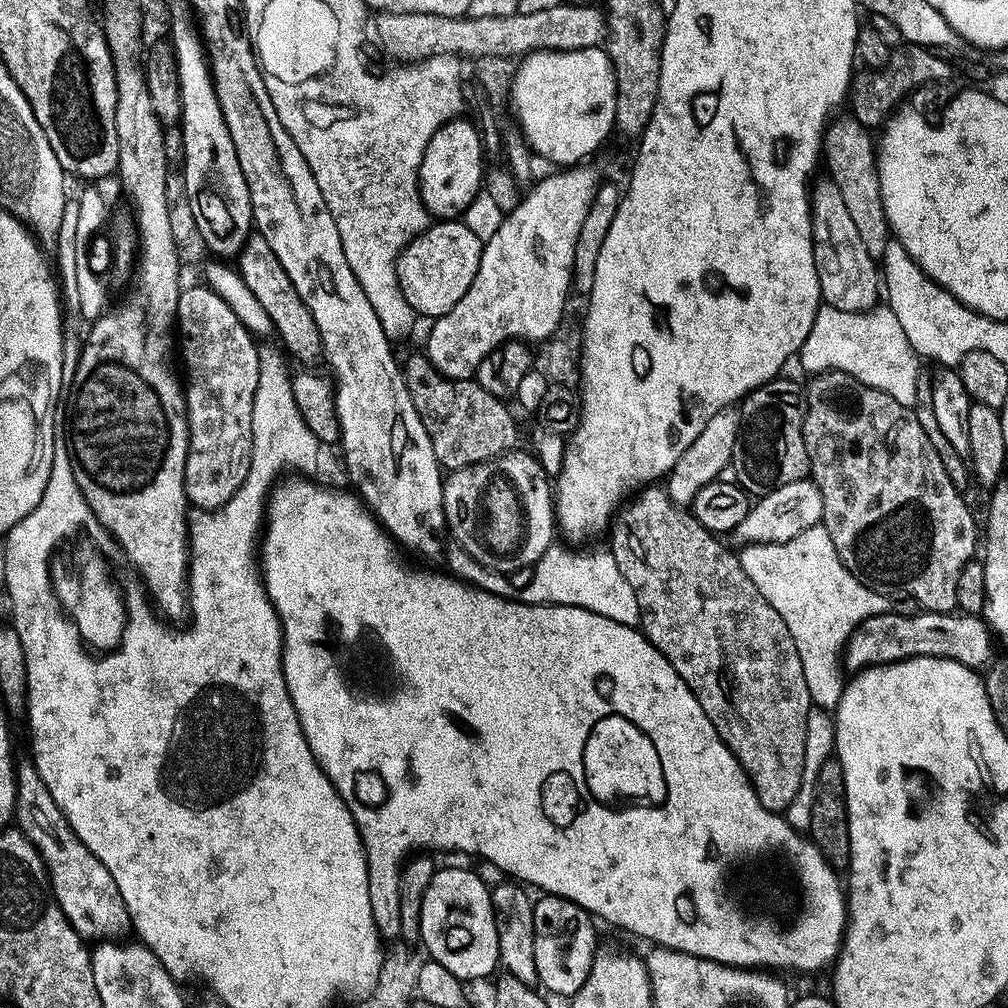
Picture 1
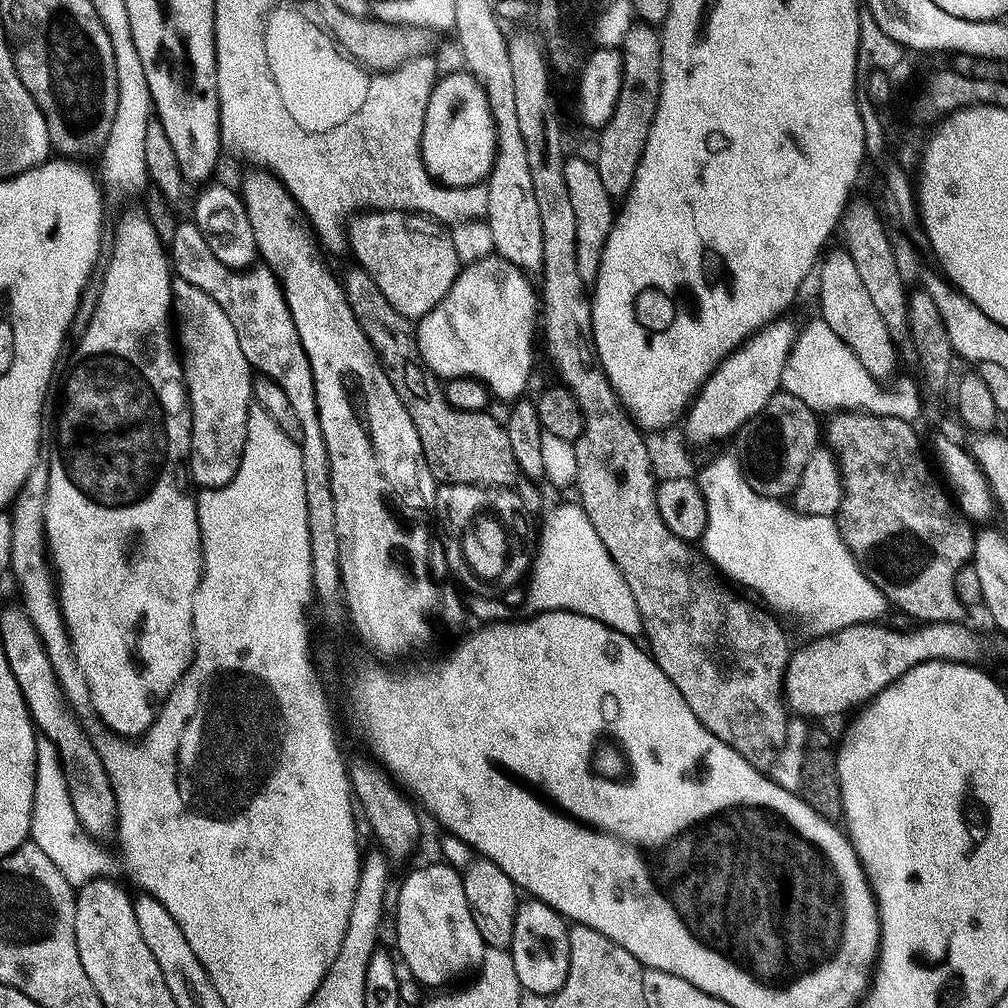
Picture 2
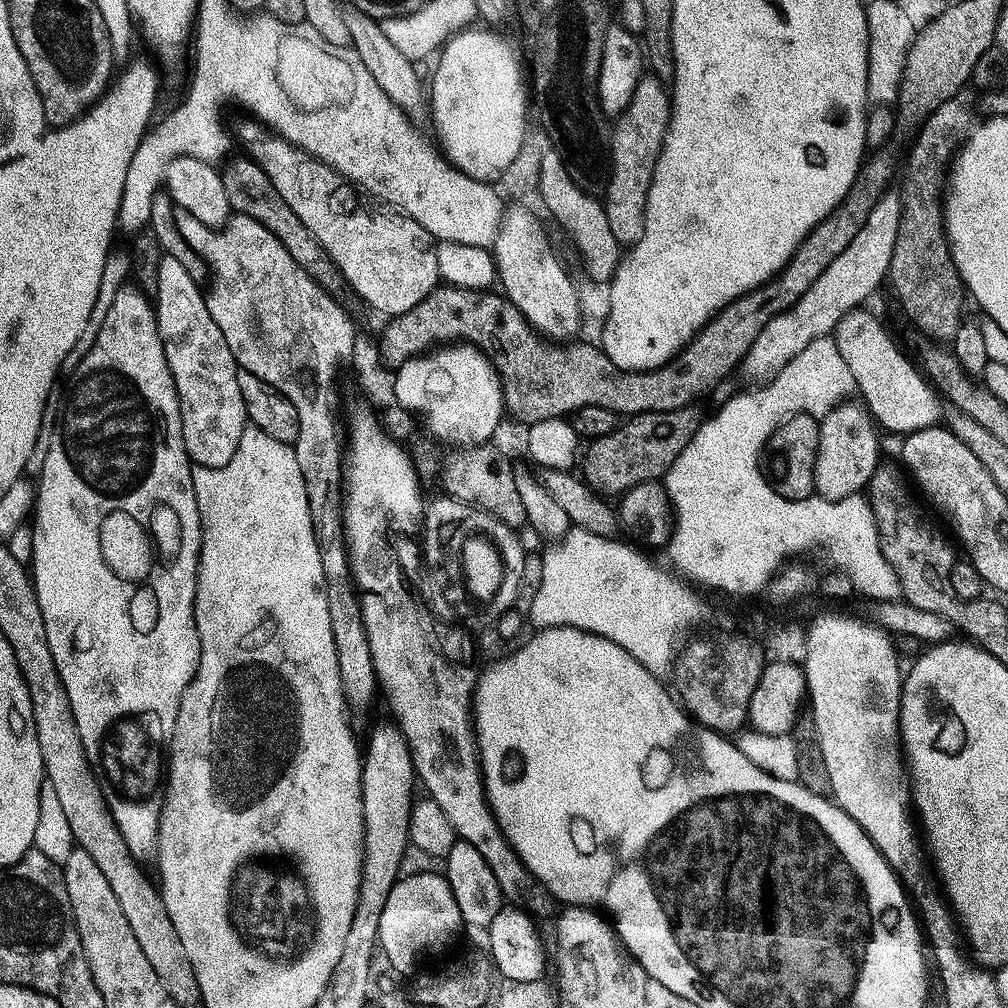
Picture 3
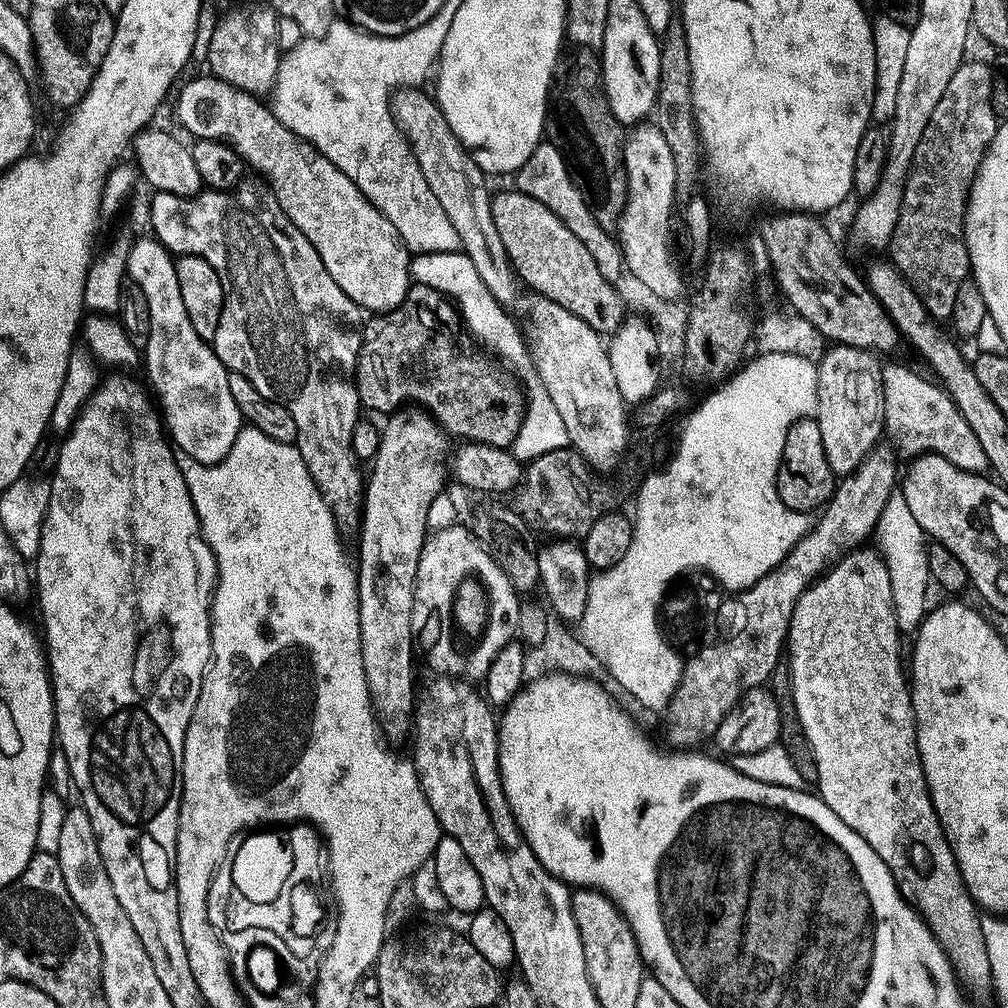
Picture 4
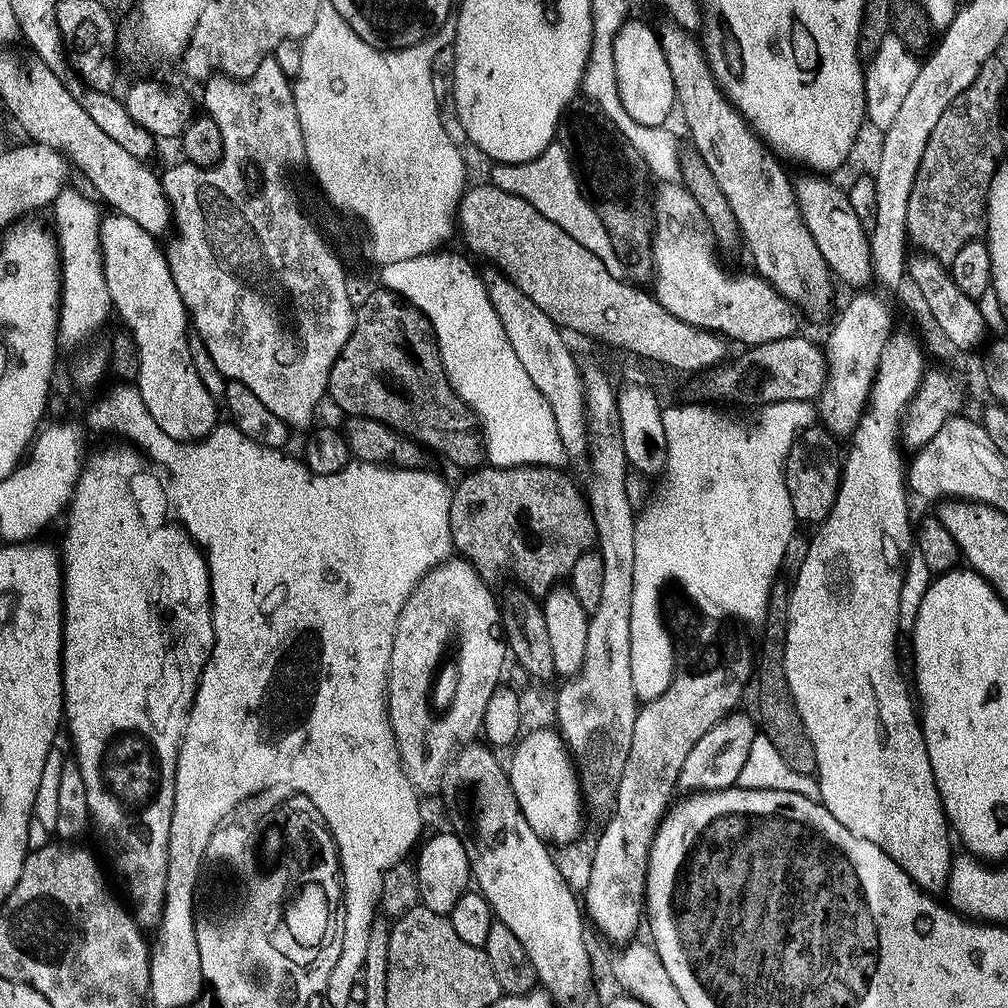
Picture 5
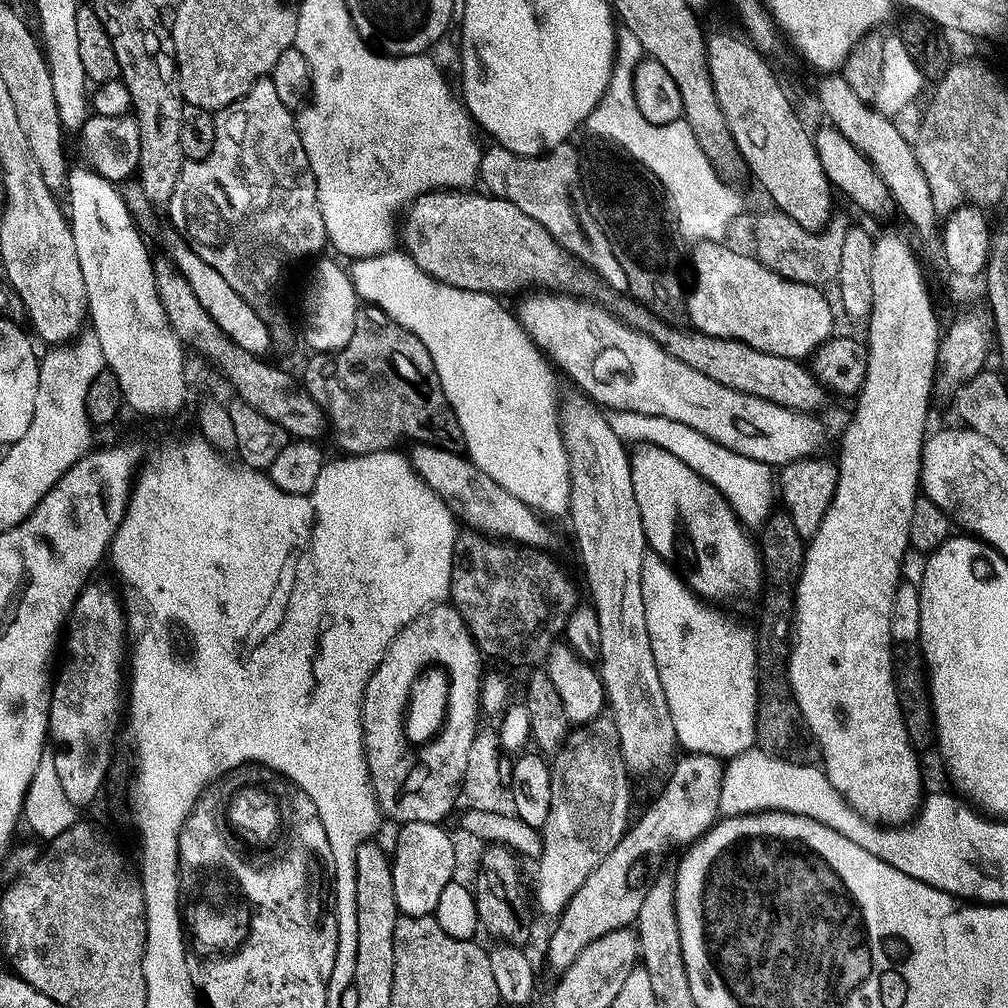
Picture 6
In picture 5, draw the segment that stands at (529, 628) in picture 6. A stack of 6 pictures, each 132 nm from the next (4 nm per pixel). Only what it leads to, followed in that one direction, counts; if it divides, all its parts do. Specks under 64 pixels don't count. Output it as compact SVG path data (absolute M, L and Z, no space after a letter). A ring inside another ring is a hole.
M519 464L516 468L493 468L491 466L471 469L467 474L461 475L457 484L451 489L452 501L450 502L450 534L452 535L452 547L465 560L472 564L478 575L487 582L500 580L503 576L513 576L518 583L521 584L523 591L532 598L544 598L557 582L563 581L567 577L569 571L574 566L574 562L578 562L578 558L583 552L589 551L593 547L596 539L596 527L592 521L592 510L587 503L580 504L580 512L568 512L568 508L564 508L564 504L568 504L568 500L572 500L578 495L578 484L575 479L568 477L564 470L560 468L550 468L542 464ZM560 488L569 488L568 500L564 500L564 496L556 496L556 492L560 492Z

